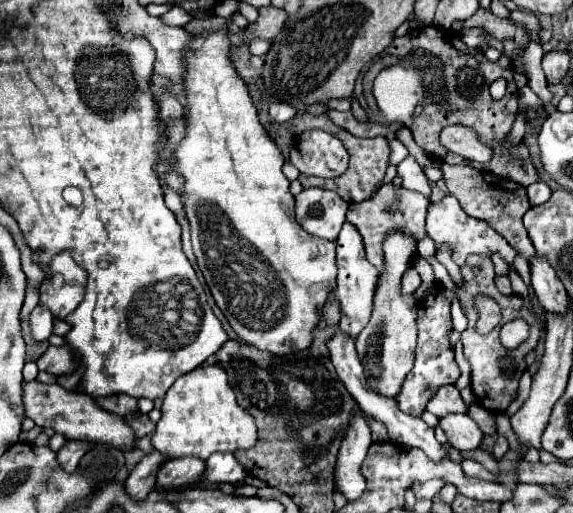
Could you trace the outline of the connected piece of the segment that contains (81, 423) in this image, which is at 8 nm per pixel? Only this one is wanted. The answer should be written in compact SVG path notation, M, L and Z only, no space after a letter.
M37 380L27 382L23 390L25 390L25 414L37 426L53 428L57 434L63 434L67 440L87 440L87 442L109 444L123 454L135 448L135 434L127 426L125 418L103 410L91 396L65 390L59 384L41 384Z

